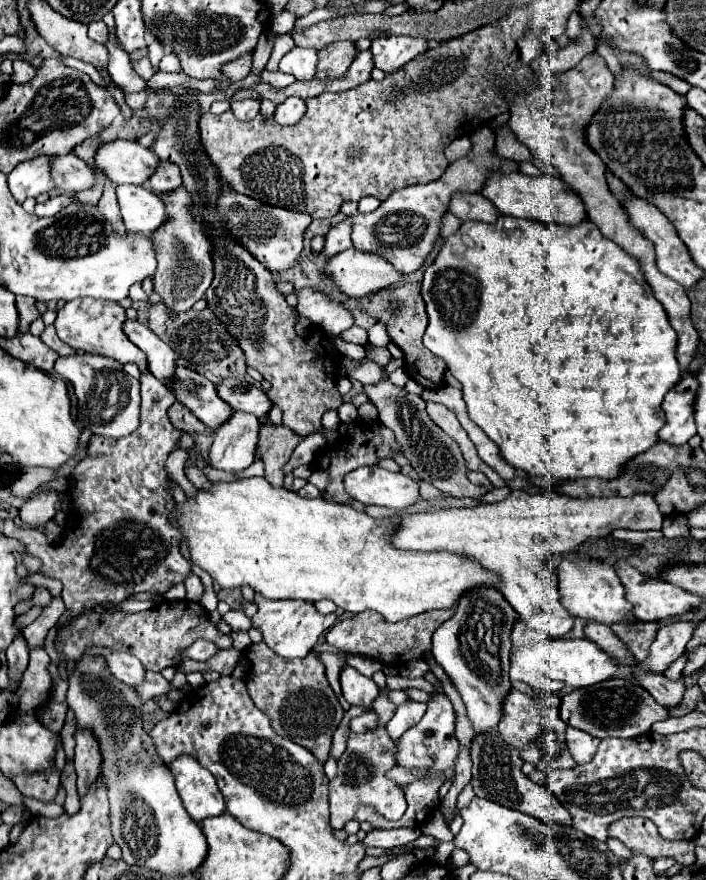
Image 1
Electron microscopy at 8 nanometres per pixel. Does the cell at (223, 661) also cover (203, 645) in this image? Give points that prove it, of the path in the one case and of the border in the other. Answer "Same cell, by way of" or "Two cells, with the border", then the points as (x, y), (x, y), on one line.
Two cells, with the border (181, 661), (189, 659), (191, 661), (207, 662), (210, 658), (212, 658), (212, 656), (215, 656), (219, 652), (219, 650)

